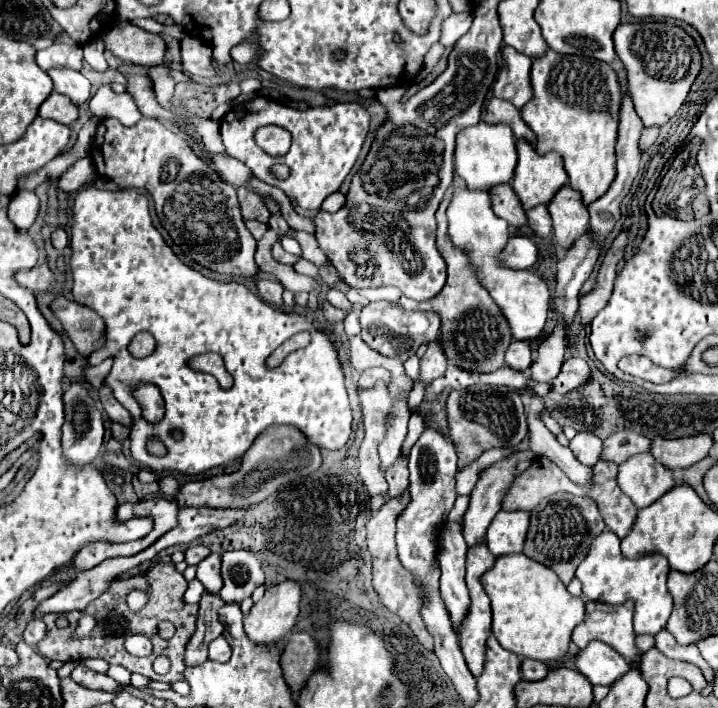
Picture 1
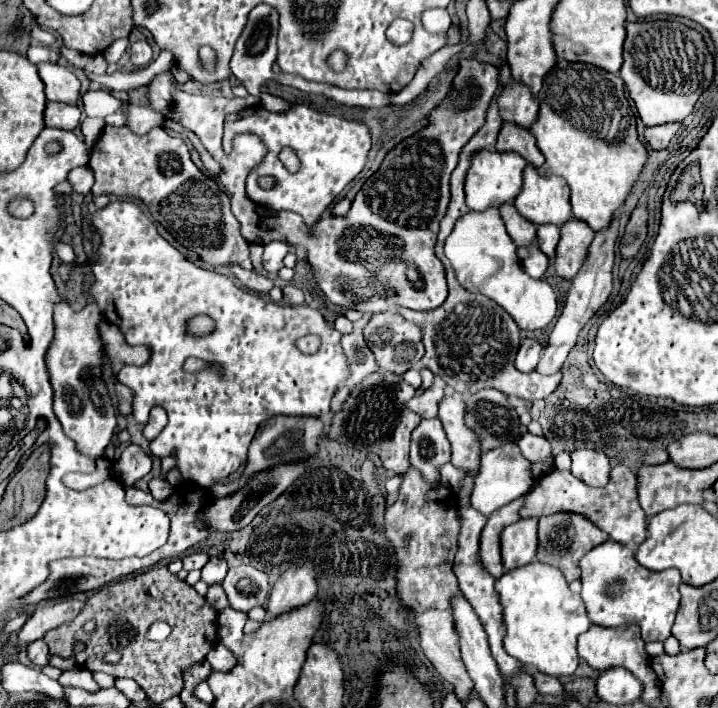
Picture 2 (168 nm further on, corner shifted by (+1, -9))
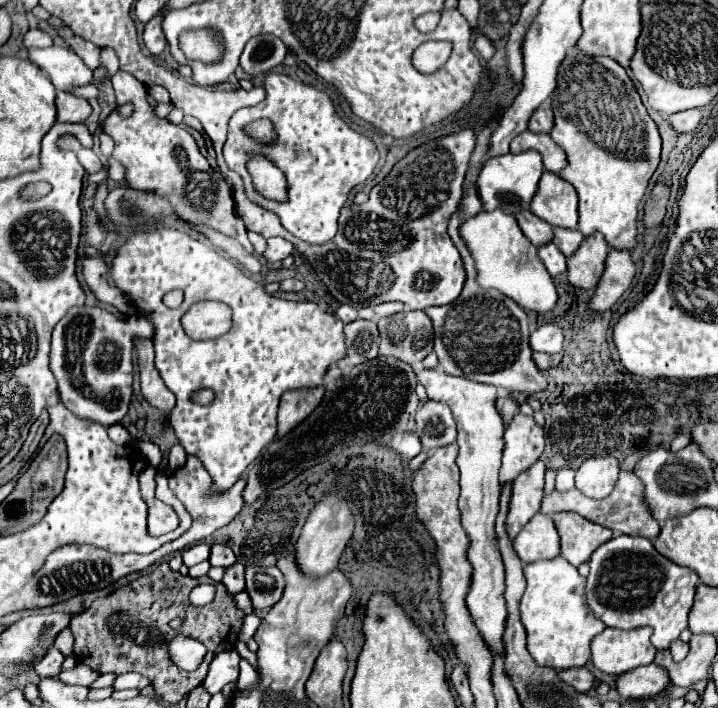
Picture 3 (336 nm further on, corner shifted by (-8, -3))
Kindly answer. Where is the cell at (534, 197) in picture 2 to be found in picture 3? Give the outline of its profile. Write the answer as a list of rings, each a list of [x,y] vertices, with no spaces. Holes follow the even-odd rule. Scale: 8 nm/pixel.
[[[544,172],[530,210],[552,226],[576,228],[578,224],[578,194],[572,184],[564,182],[554,172]]]

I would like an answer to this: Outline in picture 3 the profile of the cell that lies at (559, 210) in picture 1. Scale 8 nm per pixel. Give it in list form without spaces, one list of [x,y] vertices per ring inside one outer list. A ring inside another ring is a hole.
[[[602,234],[586,236],[576,254],[568,256],[568,280],[572,286],[582,290],[594,290],[600,274],[604,272],[604,258],[610,246],[604,242]]]

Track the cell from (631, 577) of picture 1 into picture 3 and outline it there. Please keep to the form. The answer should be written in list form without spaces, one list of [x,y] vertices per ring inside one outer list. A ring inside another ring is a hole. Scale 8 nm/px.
[[[626,534],[614,536],[592,554],[588,564],[588,606],[606,626],[622,630],[650,626],[654,628],[652,644],[658,650],[668,648],[688,626],[688,612],[694,602],[698,576],[690,568],[680,568],[668,558],[662,558],[648,538]]]

